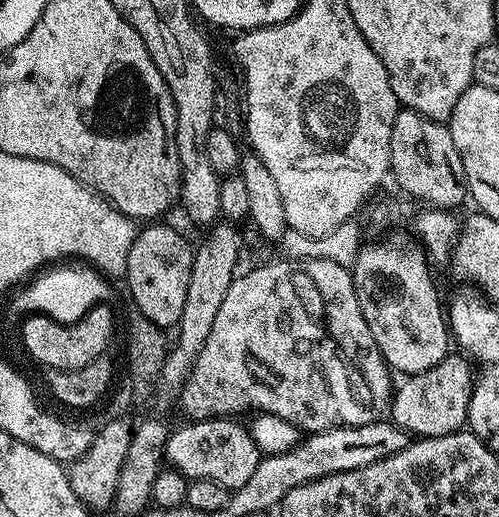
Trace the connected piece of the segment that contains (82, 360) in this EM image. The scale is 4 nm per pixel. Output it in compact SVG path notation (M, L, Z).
M98 304L82 317L69 324L54 321L49 316L29 315L20 322L19 338L36 364L49 369L78 369L87 367L96 357L102 356L113 333L113 313L108 304Z

